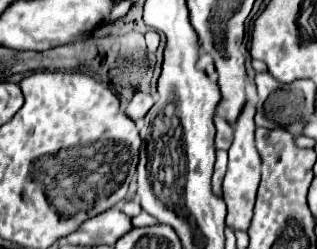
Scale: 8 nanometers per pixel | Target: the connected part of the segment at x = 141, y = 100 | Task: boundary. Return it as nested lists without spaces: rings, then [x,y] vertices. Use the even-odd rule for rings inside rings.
[[[136,93],[134,97],[132,97],[132,101],[128,103],[128,107],[126,107],[126,113],[134,119],[134,121],[138,121],[138,119],[142,119],[148,111],[150,111],[150,107],[154,105],[154,99],[152,99],[152,95],[148,95],[148,93]]]

